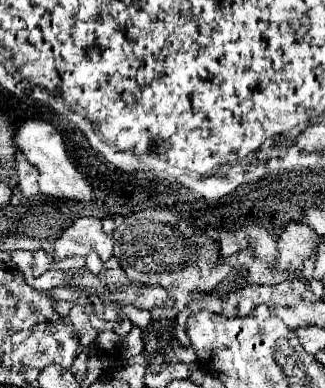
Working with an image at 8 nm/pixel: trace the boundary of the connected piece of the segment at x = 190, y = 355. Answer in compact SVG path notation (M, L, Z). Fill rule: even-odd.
M174 339L174 352L178 357L178 360L182 361L182 363L186 365L195 364L198 360L198 357L192 347L184 348L176 339Z

